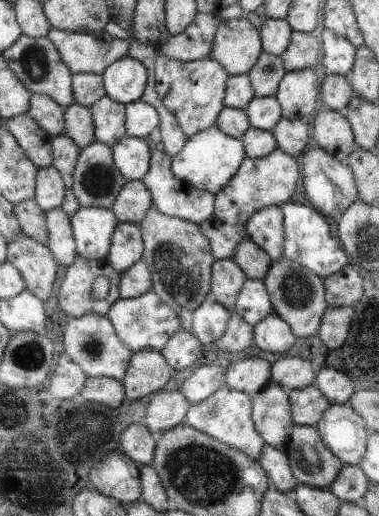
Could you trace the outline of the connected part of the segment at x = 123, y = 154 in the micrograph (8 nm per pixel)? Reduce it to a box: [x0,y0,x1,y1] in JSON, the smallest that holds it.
[113,134,150,180]

